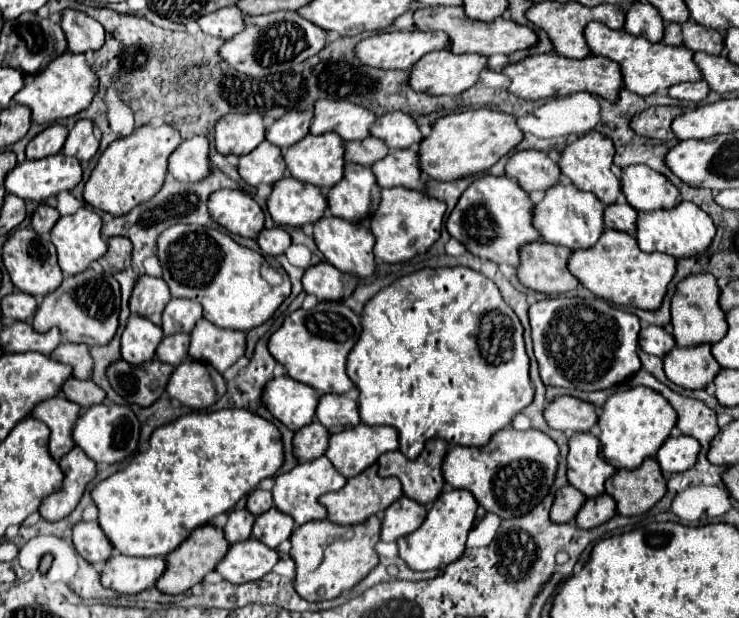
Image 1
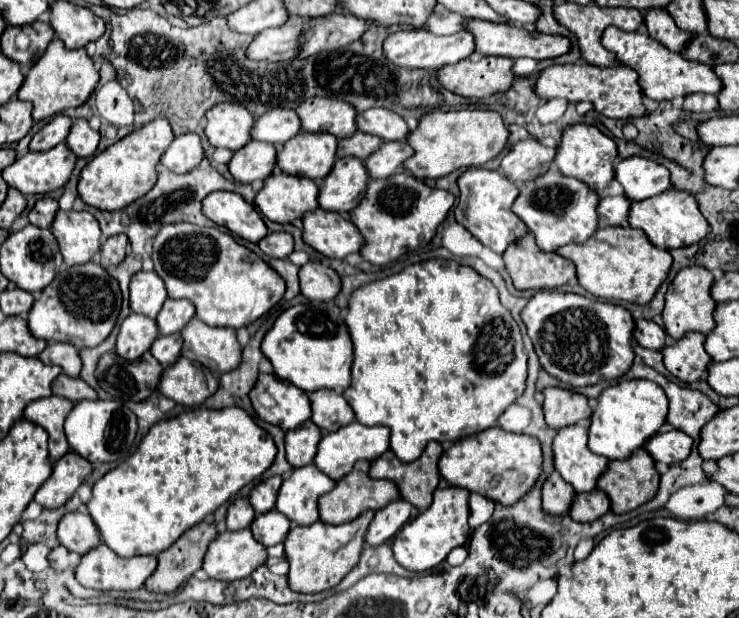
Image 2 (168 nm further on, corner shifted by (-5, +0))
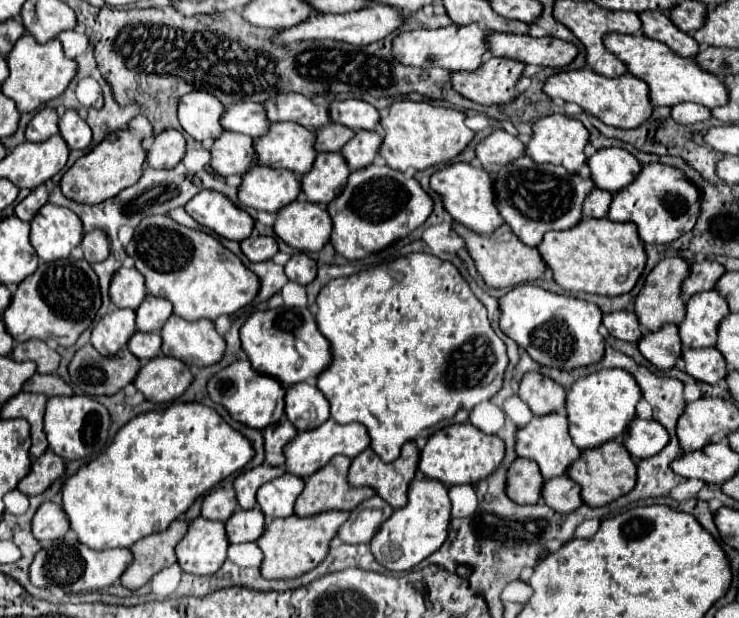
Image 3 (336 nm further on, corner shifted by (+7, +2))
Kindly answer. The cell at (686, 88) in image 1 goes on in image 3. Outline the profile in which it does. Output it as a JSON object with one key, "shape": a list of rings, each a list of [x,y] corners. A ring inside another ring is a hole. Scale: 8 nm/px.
{"shape":[[[682,102],[672,106],[672,118],[682,124],[682,126],[692,126],[698,122],[704,122],[710,118],[710,110],[700,106],[700,104],[692,104],[692,102]]]}

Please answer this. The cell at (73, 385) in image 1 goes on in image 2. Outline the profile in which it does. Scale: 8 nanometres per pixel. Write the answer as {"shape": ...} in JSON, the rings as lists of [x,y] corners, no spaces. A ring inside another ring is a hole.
{"shape":[[[60,374],[54,382],[52,382],[52,390],[56,396],[68,398],[72,404],[78,404],[80,400],[96,400],[98,394],[92,386],[88,386],[84,380],[80,378],[70,378]]]}

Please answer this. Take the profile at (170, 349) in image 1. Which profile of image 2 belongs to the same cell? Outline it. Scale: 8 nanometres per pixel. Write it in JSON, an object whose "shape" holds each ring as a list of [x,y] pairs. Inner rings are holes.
{"shape":[[[170,334],[170,336],[158,336],[156,342],[150,348],[150,354],[164,366],[172,366],[182,352],[184,340],[180,334]]]}

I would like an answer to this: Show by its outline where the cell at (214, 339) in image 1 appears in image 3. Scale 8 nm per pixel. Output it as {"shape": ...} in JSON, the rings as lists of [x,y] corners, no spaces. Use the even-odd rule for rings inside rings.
{"shape":[[[170,316],[162,326],[162,354],[172,356],[188,364],[190,368],[212,366],[222,360],[226,342],[216,332],[210,320],[188,322],[178,316]]]}

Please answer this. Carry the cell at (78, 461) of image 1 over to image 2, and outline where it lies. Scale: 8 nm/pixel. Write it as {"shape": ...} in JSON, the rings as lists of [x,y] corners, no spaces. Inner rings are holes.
{"shape":[[[68,452],[54,464],[52,476],[38,488],[34,500],[42,508],[60,508],[72,498],[82,480],[92,472],[92,464],[76,452]]]}

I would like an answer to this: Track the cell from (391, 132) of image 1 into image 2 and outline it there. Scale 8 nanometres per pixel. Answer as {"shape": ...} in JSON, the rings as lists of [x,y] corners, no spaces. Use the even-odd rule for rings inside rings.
{"shape":[[[370,108],[362,114],[358,114],[356,120],[358,120],[358,130],[380,136],[382,140],[388,140],[388,142],[406,140],[410,134],[410,128],[404,122],[404,118],[392,110]]]}

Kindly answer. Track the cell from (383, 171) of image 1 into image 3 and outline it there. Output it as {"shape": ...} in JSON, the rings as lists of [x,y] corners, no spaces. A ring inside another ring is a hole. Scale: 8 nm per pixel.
{"shape":[[[356,130],[354,138],[348,144],[344,144],[340,154],[344,156],[350,170],[358,170],[374,162],[374,158],[378,156],[380,144],[382,144],[382,136],[378,132]]]}

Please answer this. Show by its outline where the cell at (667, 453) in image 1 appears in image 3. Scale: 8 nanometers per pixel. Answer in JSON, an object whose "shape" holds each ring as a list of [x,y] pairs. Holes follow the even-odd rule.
{"shape":[[[634,418],[624,430],[624,446],[634,458],[650,458],[668,444],[668,432],[656,420]]]}

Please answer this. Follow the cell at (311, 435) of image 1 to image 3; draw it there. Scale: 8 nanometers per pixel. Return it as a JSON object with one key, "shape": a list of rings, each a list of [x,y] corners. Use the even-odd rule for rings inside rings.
{"shape":[[[282,418],[280,422],[262,430],[264,434],[264,462],[270,466],[284,464],[284,446],[296,436],[296,428]]]}

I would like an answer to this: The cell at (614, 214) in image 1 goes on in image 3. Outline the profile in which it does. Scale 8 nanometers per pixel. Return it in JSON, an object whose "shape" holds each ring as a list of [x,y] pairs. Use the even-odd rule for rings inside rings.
{"shape":[[[594,188],[594,190],[588,194],[588,198],[584,200],[582,214],[584,214],[586,218],[604,218],[604,216],[608,214],[610,202],[612,202],[612,194],[608,194],[606,190]]]}

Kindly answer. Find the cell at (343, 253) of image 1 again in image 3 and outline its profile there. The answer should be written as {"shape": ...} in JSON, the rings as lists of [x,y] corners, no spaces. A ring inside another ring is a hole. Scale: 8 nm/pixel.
{"shape":[[[294,200],[290,206],[282,206],[272,224],[274,234],[296,250],[320,250],[332,232],[332,220],[320,204],[306,200]]]}

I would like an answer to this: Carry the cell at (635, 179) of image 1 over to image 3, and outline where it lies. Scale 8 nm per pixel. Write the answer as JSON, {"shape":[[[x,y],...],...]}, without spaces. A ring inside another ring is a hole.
{"shape":[[[602,148],[588,158],[590,178],[596,188],[618,192],[640,174],[640,162],[624,148]]]}

